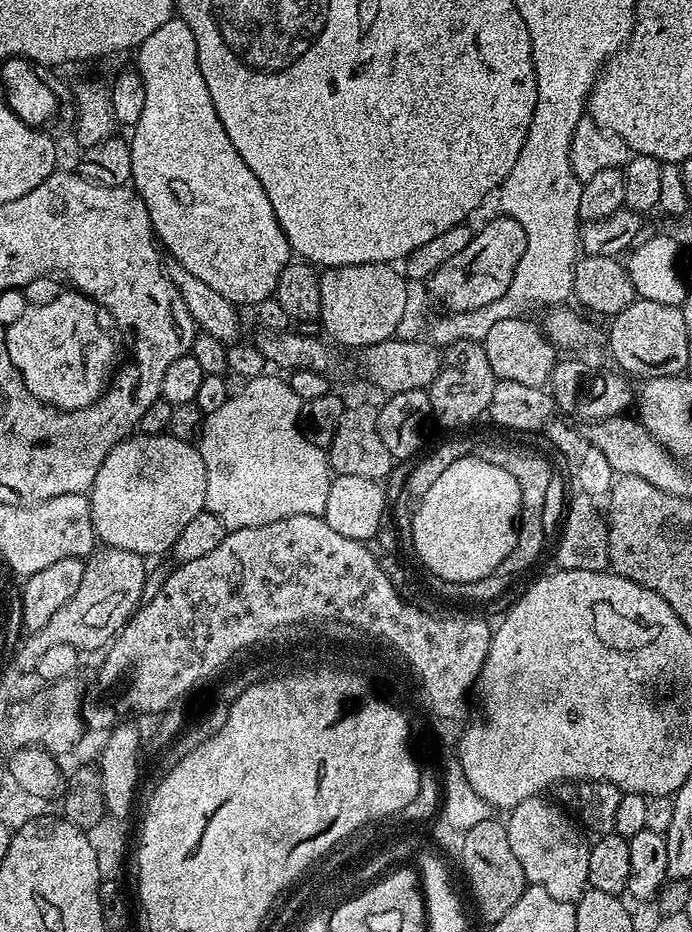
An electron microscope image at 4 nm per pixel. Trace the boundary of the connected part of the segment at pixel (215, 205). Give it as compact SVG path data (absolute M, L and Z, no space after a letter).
M179 18L167 20L135 49L134 56L135 71L146 86L146 107L134 126L136 133L130 136L131 183L150 214L157 241L171 259L186 266L190 274L202 278L206 286L218 290L231 304L261 304L275 293L278 274L289 264L293 250L282 226L278 226L274 206L270 206L262 182L258 182L254 170L242 162L242 154L234 150L234 142L230 142L230 134L226 134L226 126L222 126L222 118L218 118L218 110L214 110L210 90L206 90L198 66L198 50L190 26Z

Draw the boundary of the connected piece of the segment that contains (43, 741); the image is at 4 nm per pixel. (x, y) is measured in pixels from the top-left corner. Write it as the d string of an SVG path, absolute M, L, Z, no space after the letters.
M76 678L51 681L41 692L20 698L7 716L7 735L12 735L13 745L45 748L47 752L68 752L86 732L82 715L85 689Z

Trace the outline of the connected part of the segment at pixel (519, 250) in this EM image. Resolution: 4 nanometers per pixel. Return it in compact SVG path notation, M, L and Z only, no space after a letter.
M500 214L481 232L477 231L466 250L454 254L450 262L438 266L438 270L427 281L426 287L440 304L445 304L448 312L473 312L490 302L498 302L514 282L514 270L518 261L526 254L526 230L514 222L514 218Z

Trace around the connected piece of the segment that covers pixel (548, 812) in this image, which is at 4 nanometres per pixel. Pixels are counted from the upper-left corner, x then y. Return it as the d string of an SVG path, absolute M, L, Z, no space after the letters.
M535 795L523 799L509 811L504 825L510 848L531 885L542 886L558 901L576 903L588 888L591 845L587 839L584 840L581 829L571 817L557 803L550 803L544 798Z

